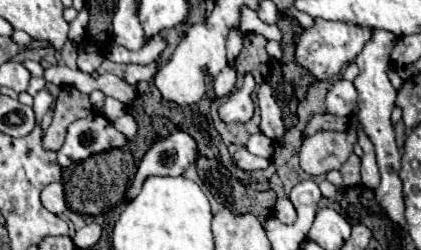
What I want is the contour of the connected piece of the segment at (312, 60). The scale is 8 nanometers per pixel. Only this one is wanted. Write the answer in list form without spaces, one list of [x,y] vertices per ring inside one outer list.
[[[317,17],[313,27],[303,29],[301,33],[295,35],[295,61],[303,69],[313,73],[317,81],[327,81],[333,75],[337,75],[345,63],[351,63],[357,57],[357,53],[363,49],[369,37],[371,37],[371,29],[363,29],[353,23],[325,21]]]

